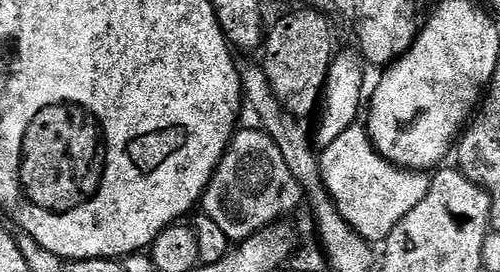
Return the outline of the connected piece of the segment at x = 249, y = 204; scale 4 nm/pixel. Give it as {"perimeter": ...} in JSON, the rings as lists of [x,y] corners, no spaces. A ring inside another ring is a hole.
{"perimeter":[[[240,128],[236,132],[233,138],[234,147],[228,148],[223,154],[223,159],[211,178],[211,184],[203,192],[201,202],[204,214],[223,219],[219,221],[221,230],[235,243],[243,242],[267,226],[274,226],[280,220],[278,217],[283,217],[295,209],[291,192],[296,191],[297,184],[284,156],[267,133],[255,129],[254,131]],[[250,145],[255,145],[255,153],[244,153]],[[223,217],[228,217],[231,221],[226,221]],[[238,217],[248,217],[247,225],[238,225],[235,222]]]}

